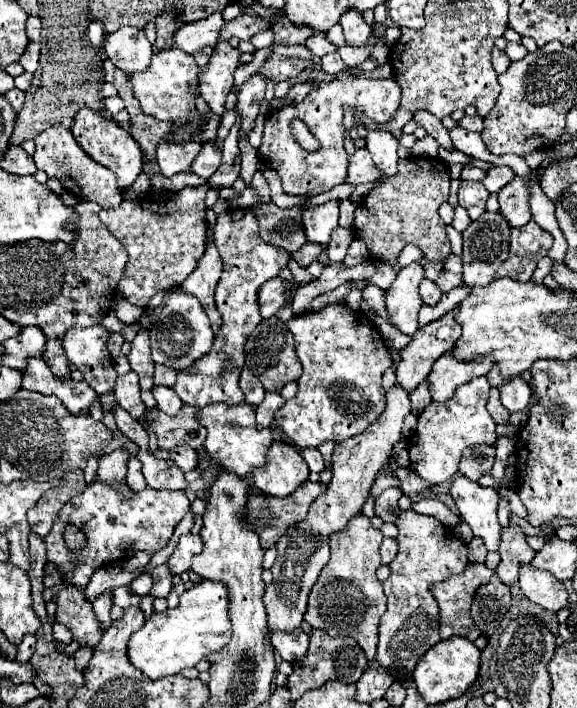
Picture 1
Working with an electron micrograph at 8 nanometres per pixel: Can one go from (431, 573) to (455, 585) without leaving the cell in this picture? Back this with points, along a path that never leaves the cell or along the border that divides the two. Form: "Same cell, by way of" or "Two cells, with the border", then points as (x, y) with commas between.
Two cells, with the border (443, 639), (440, 636), (440, 609), (431, 587), (438, 582), (447, 580), (450, 576), (461, 574), (468, 567), (469, 563)

